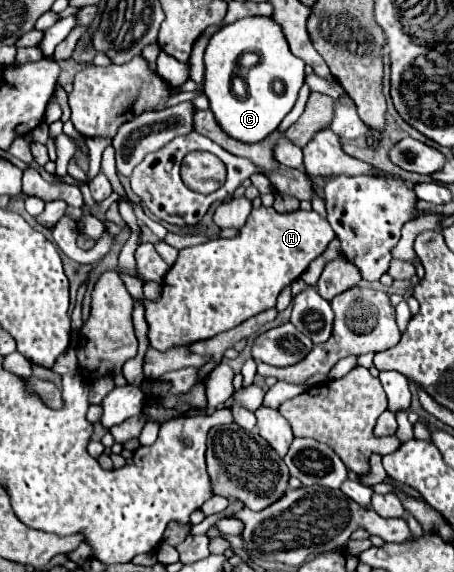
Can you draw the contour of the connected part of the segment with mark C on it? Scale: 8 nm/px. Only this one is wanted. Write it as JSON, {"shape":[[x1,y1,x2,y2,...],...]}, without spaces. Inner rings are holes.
{"shape":[[243,17,235,23,223,25,207,43,205,49,205,85,203,91,211,103,211,111,217,123,229,137,235,137,243,143,255,143,267,137,273,129,279,127,283,117,291,111,297,101,297,93,305,79,305,63,297,59,291,51,287,41,283,39,281,25,271,17],[245,51,257,53,261,59,251,69,239,69,237,61,239,55],[233,77,243,77,247,83,247,97,241,99,231,89],[273,81,281,81,285,85,283,95,273,91]]}

